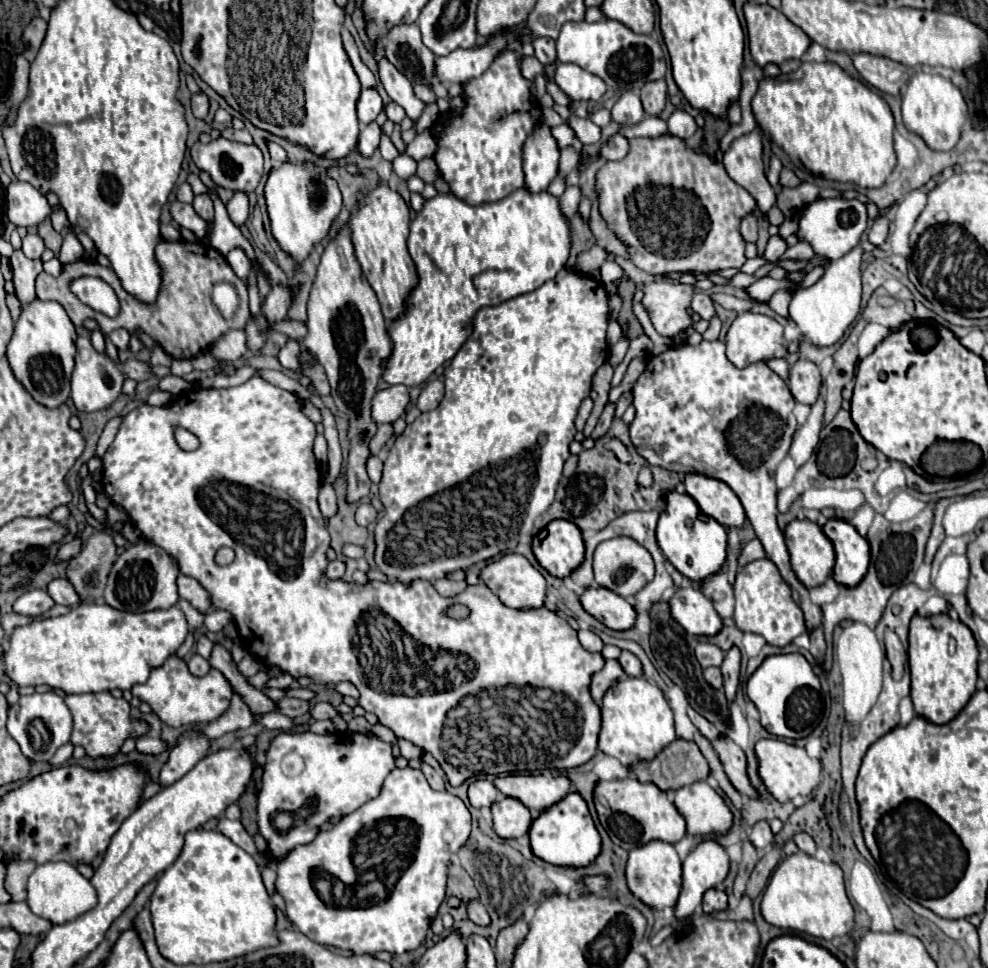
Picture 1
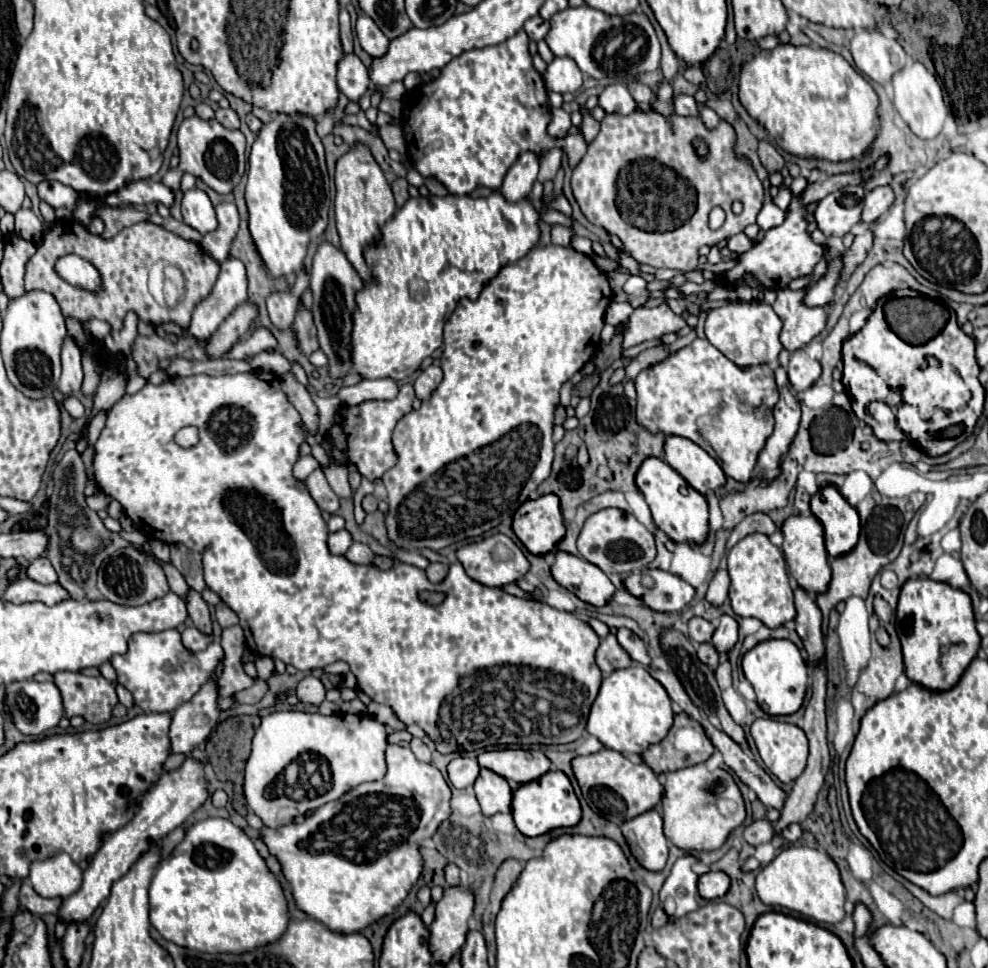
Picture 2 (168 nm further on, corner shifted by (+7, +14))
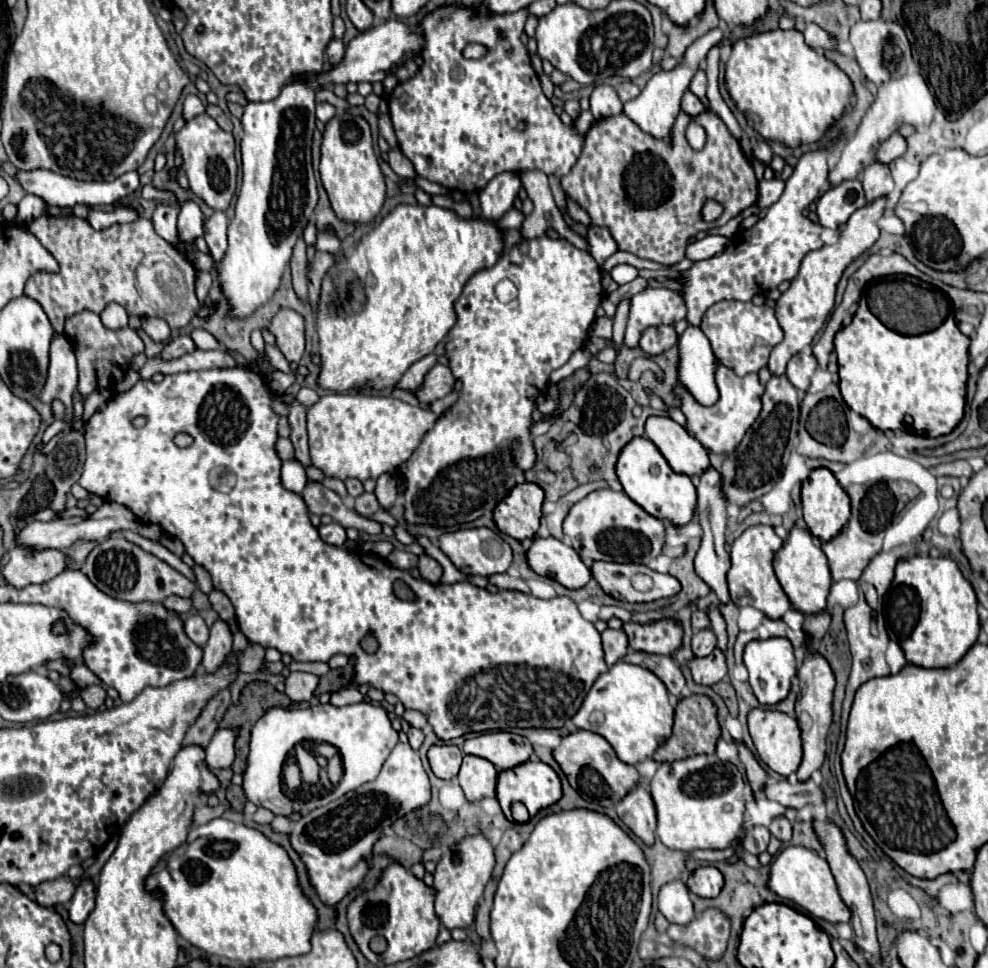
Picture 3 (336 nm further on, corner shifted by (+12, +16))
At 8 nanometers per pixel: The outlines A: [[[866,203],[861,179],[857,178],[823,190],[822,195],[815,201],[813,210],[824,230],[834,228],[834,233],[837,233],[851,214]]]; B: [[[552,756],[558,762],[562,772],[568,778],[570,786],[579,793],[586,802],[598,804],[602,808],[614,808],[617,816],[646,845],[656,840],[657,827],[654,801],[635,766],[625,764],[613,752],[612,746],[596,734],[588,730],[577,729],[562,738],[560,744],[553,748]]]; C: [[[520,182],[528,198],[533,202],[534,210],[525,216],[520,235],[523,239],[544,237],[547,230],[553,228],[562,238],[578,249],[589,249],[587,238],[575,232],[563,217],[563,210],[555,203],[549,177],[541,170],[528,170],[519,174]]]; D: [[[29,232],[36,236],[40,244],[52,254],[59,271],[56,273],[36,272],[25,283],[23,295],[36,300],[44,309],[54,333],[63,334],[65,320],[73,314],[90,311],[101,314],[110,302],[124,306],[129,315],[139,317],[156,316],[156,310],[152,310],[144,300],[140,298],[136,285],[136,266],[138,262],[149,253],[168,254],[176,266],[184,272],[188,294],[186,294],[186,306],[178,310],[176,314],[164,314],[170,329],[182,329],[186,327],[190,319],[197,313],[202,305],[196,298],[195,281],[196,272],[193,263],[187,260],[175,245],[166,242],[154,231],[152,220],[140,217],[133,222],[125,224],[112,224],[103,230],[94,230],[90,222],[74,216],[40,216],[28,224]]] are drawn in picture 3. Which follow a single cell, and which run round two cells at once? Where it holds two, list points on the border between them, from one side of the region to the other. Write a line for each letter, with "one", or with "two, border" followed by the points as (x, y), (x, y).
A: one
B: two, border (641, 782), (639, 781), (614, 807)
C: one
D: one

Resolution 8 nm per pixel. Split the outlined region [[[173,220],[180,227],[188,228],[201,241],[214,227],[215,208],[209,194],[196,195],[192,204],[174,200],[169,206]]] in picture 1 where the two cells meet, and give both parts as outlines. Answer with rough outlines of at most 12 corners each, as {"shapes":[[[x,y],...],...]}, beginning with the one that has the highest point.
{"shapes":[[[209,194],[196,195],[192,207],[214,227],[215,208]],[[176,199],[169,209],[180,227],[192,231],[197,241],[210,232],[192,204]]]}

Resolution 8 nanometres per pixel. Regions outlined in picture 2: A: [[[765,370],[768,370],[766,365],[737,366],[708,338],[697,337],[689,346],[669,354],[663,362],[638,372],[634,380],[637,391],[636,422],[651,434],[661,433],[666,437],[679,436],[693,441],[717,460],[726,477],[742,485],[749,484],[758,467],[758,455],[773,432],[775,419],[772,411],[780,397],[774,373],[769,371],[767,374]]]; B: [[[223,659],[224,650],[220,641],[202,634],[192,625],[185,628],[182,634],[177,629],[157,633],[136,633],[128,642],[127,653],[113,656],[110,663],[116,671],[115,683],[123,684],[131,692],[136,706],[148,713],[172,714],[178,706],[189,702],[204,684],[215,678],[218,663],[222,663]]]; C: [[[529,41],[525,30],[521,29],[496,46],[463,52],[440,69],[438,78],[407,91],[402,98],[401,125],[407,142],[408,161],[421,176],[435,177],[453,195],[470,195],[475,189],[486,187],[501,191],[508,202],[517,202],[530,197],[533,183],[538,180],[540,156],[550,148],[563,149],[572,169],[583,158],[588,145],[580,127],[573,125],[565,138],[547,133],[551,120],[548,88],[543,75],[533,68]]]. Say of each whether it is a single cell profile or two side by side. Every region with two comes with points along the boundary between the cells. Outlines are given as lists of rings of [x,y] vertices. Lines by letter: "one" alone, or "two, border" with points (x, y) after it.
A: one
B: two, border (181, 634), (181, 642), (194, 653), (206, 648), (214, 639)
C: two, border (539, 157), (531, 149), (524, 151), (506, 171), (499, 188), (500, 190)

